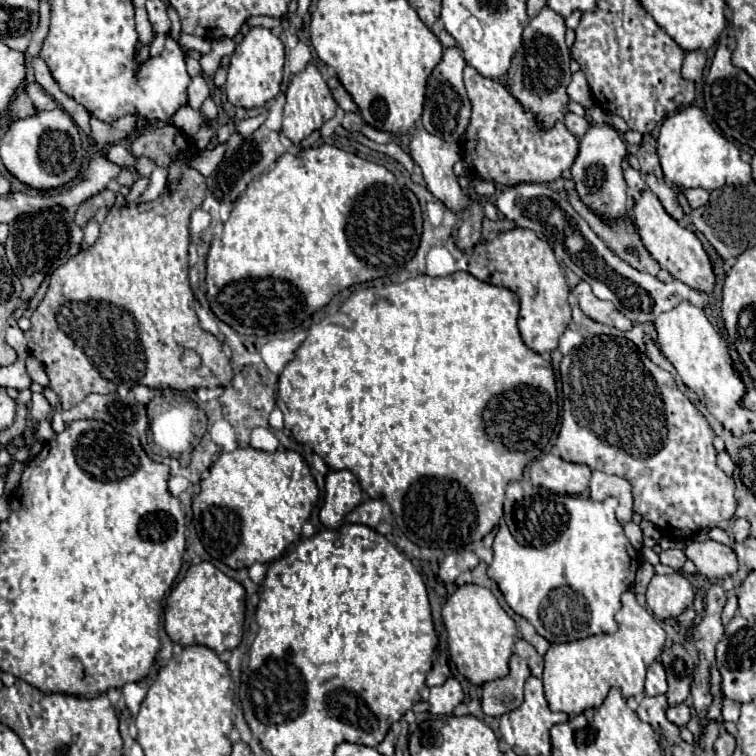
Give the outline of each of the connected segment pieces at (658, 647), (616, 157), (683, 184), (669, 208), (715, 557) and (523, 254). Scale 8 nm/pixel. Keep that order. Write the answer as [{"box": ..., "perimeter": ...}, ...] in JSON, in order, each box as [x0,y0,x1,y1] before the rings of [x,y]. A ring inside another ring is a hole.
[{"box":[544,590,666,714],"perimeter":[[[628,590],[622,594],[622,608],[616,612],[618,630],[614,634],[590,636],[576,642],[552,644],[544,654],[544,692],[550,710],[580,714],[586,708],[600,706],[608,690],[616,686],[624,698],[644,692],[646,668],[662,652],[666,632],[656,618],[636,602],[636,596]]]},{"box":[570,124,628,218],"perimeter":[[[592,124],[580,140],[580,152],[570,168],[572,180],[576,182],[576,190],[582,202],[608,218],[620,216],[628,210],[626,182],[622,176],[622,160],[626,154],[626,142],[612,124]]]},{"box":[658,106,752,190],"perimeter":[[[686,106],[670,114],[662,122],[660,136],[658,136],[658,156],[660,156],[664,176],[680,188],[716,190],[726,184],[744,186],[752,182],[750,164],[740,160],[738,148],[712,128],[704,112],[696,106]]]},{"box":[646,174,684,220],"perimeter":[[[648,174],[648,176],[646,176],[646,184],[648,184],[648,188],[660,198],[664,210],[666,210],[672,218],[682,220],[684,212],[682,212],[682,208],[680,208],[680,204],[678,204],[678,194],[676,194],[676,190],[672,190],[672,188],[666,186],[664,182],[660,182],[654,174]]]},{"box":[684,540,738,580],"perimeter":[[[694,540],[688,548],[684,548],[684,552],[688,560],[696,564],[698,572],[710,580],[726,578],[738,570],[734,550],[716,540],[706,540],[706,542]]]},{"box":[468,228,572,354],"perimeter":[[[514,228],[510,232],[498,234],[496,238],[474,246],[468,256],[468,272],[492,286],[504,286],[518,294],[520,298],[520,318],[518,328],[524,344],[536,354],[550,354],[558,348],[560,336],[572,322],[568,304],[568,284],[564,272],[548,246],[532,230]]]}]

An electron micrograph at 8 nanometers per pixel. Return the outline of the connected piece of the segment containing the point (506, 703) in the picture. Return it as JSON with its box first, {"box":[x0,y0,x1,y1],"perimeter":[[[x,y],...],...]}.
{"box":[482,656,530,716],"perimeter":[[[520,656],[510,658],[510,674],[502,680],[486,682],[482,686],[482,710],[488,716],[502,716],[522,704],[522,686],[530,676],[528,664]]]}

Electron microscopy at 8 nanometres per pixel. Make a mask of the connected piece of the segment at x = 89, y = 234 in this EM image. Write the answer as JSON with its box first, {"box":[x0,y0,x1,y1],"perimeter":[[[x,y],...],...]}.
{"box":[82,220,100,250],"perimeter":[[[90,220],[88,224],[86,224],[86,230],[84,230],[84,242],[82,242],[82,250],[86,250],[86,248],[90,248],[96,240],[98,240],[98,236],[100,236],[100,224],[96,222],[96,220]]]}

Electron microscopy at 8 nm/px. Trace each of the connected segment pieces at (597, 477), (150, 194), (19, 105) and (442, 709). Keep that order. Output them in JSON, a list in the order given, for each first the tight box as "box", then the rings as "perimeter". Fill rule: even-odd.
[{"box":[590,470,632,524],"perimeter":[[[594,470],[590,480],[590,498],[592,500],[604,500],[608,496],[618,498],[616,518],[620,524],[626,524],[632,520],[632,486],[628,480],[620,476],[610,476],[606,472]]]},{"box":[132,167,168,206],"perimeter":[[[156,167],[155,170],[149,176],[150,184],[145,192],[134,200],[132,204],[138,206],[138,204],[146,203],[155,200],[162,192],[167,183],[168,170],[164,167]]]},{"box":[12,88,36,118],"perimeter":[[[20,88],[16,98],[12,100],[12,118],[24,118],[24,116],[32,116],[36,110],[32,106],[32,100],[28,98],[28,94]]]},{"box":[428,678,464,716],"perimeter":[[[448,678],[442,686],[430,688],[430,696],[428,696],[430,712],[434,716],[452,714],[452,710],[462,702],[462,698],[464,698],[464,692],[460,682],[456,678]]]}]

